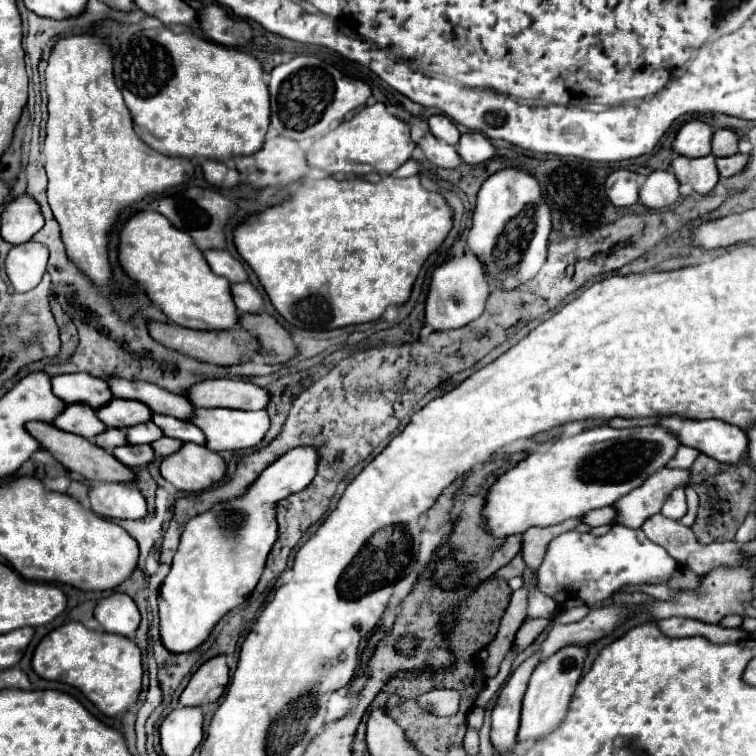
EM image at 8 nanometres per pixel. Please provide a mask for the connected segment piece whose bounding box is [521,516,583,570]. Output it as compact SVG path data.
M583 516L579 518L573 518L573 520L565 520L563 524L553 524L553 526L545 526L545 528L527 528L527 532L523 534L523 558L525 558L525 564L531 566L533 570L539 568L545 552L547 552L547 546L549 542L563 534L563 532L569 532L569 530L575 530L579 524L583 522Z

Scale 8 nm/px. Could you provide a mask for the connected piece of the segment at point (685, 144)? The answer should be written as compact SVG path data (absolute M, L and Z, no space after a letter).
M691 120L679 130L673 142L673 150L675 154L689 158L707 156L711 154L711 136L713 136L713 128L707 122Z

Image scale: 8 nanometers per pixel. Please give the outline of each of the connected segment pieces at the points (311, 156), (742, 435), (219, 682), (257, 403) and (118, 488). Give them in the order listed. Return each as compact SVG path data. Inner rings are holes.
M377 102L367 106L351 120L341 122L335 130L317 138L307 152L307 164L325 170L327 174L369 174L369 172L395 172L411 158L415 142L409 136L409 126L385 110Z
M677 416L661 418L661 426L675 432L685 446L715 458L723 464L739 464L747 458L747 432L721 420L685 420Z
M225 656L211 658L193 674L187 688L179 696L179 702L181 706L203 706L209 702L217 702L225 692L227 682L229 682L229 668Z
M201 380L187 390L187 398L195 408L237 408L237 404L245 404L245 410L263 410L267 404L267 392L263 388L243 382L243 380Z
M99 484L89 492L91 510L113 520L139 520L147 514L145 498L127 484Z

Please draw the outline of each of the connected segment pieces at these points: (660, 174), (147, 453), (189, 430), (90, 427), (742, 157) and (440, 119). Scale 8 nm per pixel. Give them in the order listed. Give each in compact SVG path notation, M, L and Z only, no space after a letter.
M655 170L641 186L639 202L647 208L667 208L679 200L679 180L669 170Z
M125 444L125 446L119 446L113 450L113 456L129 466L129 468L137 468L137 466L147 466L153 458L155 458L155 452L151 452L151 448L147 444L141 444L141 446L133 446L133 444Z
M153 414L151 418L161 430L165 436L169 438L177 438L181 442L195 442L195 444L205 444L205 436L203 432L191 424L191 422L185 422L185 420L177 420L173 416L163 416L163 414Z
M83 402L65 404L63 412L53 420L53 424L65 432L75 432L85 438L97 436L97 432L103 432L107 426L95 416L95 410Z
M733 154L727 158L717 158L717 168L721 176L729 178L729 176L739 174L747 162L749 162L749 154Z
M435 114L429 118L429 128L431 128L431 134L437 136L439 140L447 142L447 144L457 144L459 142L459 136L461 132L457 130L457 126L443 114Z

